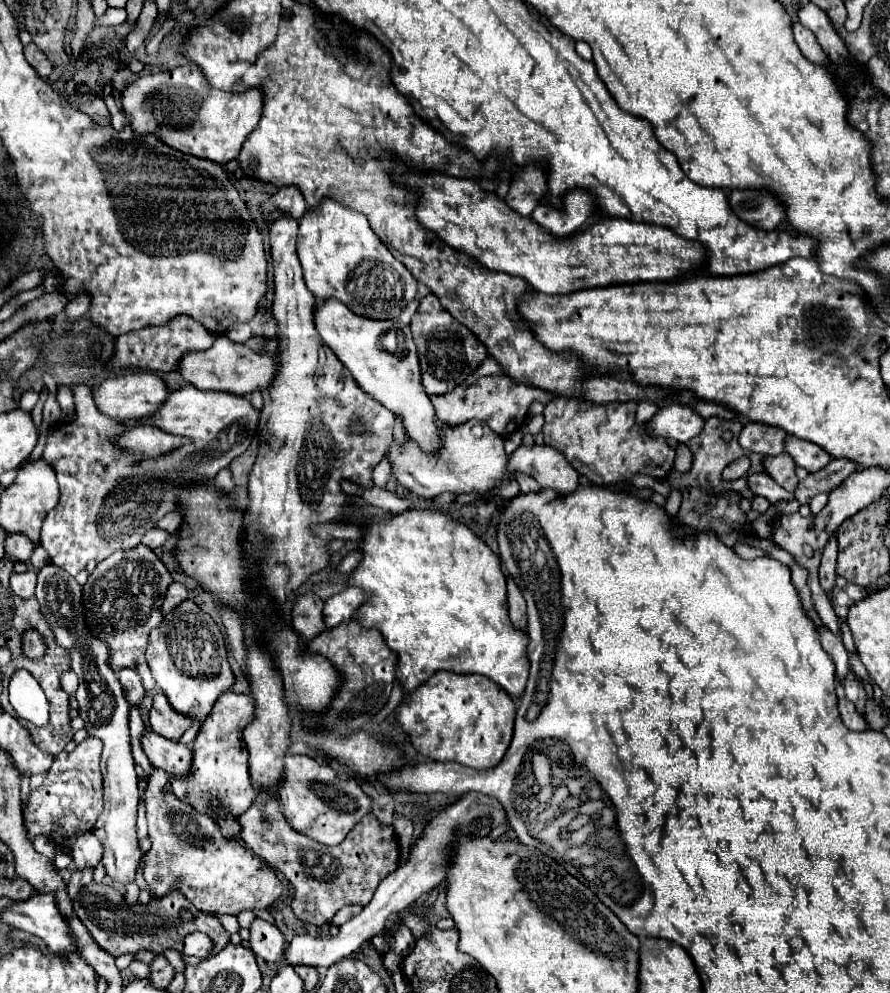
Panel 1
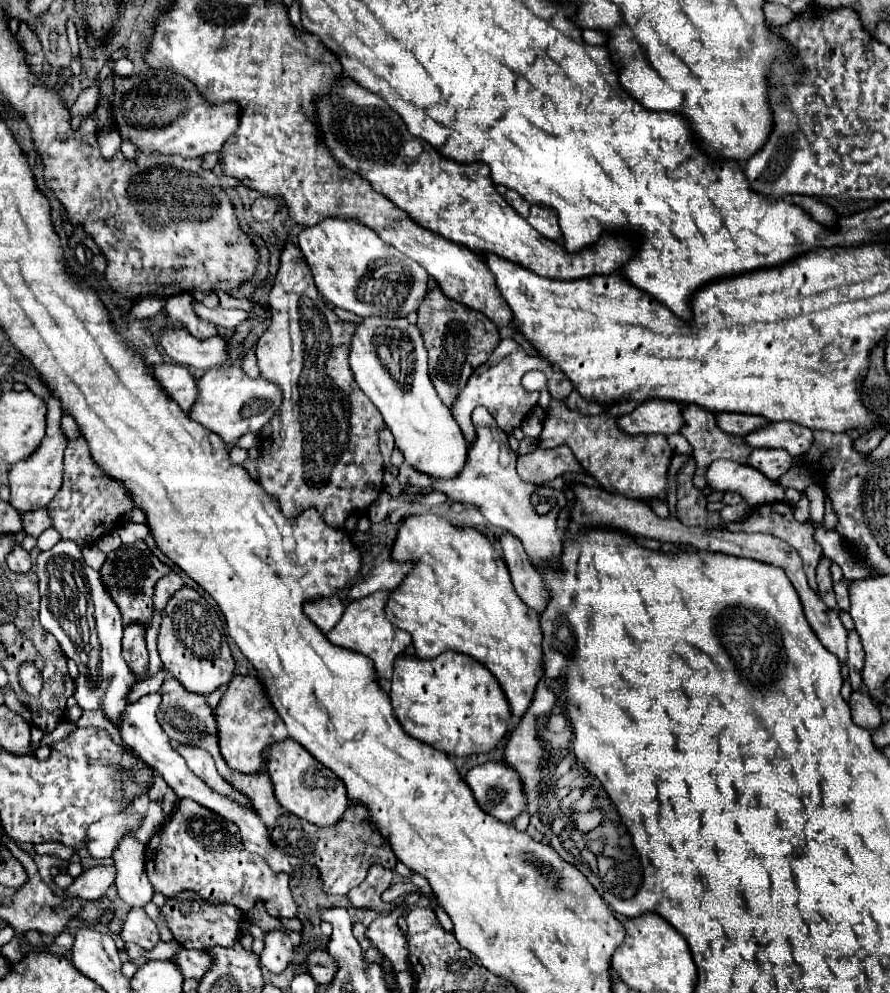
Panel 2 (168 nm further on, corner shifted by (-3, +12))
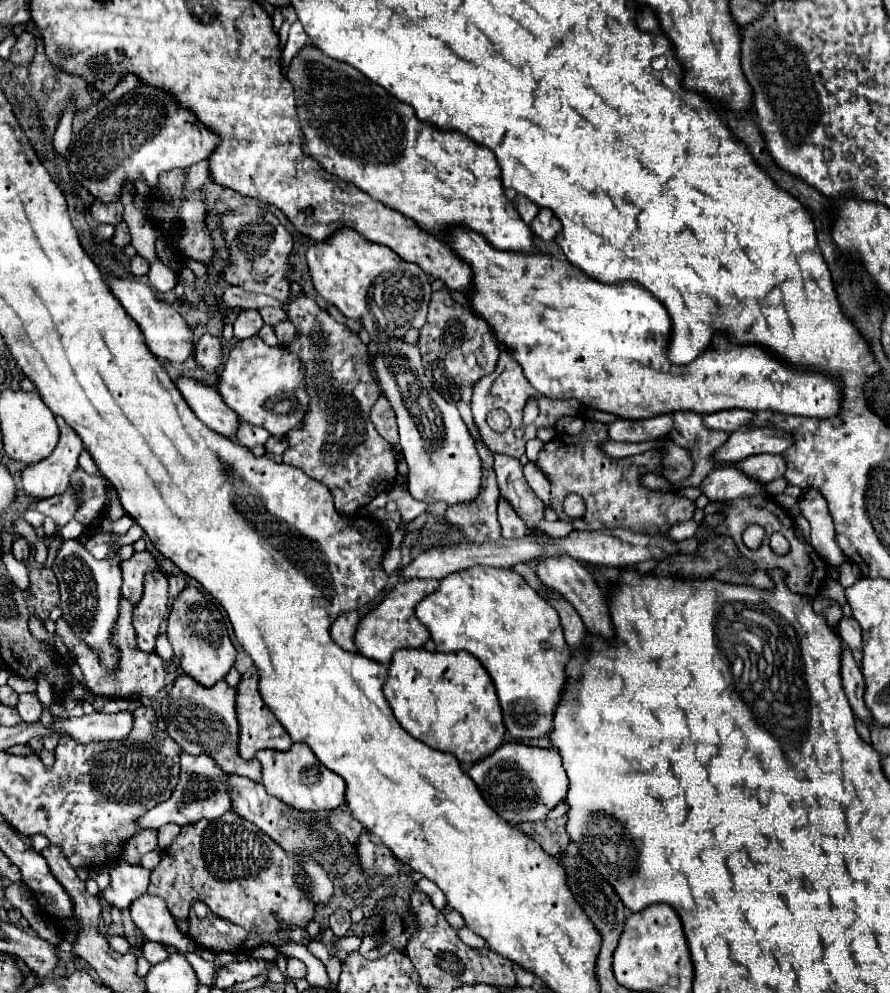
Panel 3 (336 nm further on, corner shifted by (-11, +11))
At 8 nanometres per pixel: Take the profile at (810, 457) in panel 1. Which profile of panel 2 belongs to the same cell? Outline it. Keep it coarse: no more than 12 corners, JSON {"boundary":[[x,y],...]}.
{"boundary":[[769,423],[749,433],[751,447],[803,455],[815,437],[797,423]]}

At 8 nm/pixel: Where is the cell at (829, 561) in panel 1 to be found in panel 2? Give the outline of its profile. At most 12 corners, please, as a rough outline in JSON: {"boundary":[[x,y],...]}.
{"boundary":[[821,557],[817,585],[821,601],[837,609],[831,559]]}

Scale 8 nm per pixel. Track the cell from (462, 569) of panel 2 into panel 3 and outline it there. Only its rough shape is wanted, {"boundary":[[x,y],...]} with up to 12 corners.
{"boundary":[[467,568],[415,608],[473,654],[513,738],[567,680],[559,614],[511,568]]}

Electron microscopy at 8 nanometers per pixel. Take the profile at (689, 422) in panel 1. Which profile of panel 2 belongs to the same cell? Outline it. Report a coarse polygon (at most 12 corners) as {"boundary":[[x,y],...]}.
{"boundary":[[649,399],[617,425],[633,435],[673,435],[683,405]]}

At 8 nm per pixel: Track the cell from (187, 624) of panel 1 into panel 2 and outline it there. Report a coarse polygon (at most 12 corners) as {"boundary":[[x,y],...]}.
{"boundary":[[191,587],[163,609],[167,673],[209,695],[235,661],[215,607]]}

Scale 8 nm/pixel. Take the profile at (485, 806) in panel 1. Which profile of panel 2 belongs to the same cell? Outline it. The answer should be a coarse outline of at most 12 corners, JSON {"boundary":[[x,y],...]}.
{"boundary":[[503,763],[465,775],[477,805],[499,821],[525,809],[521,779]]}

